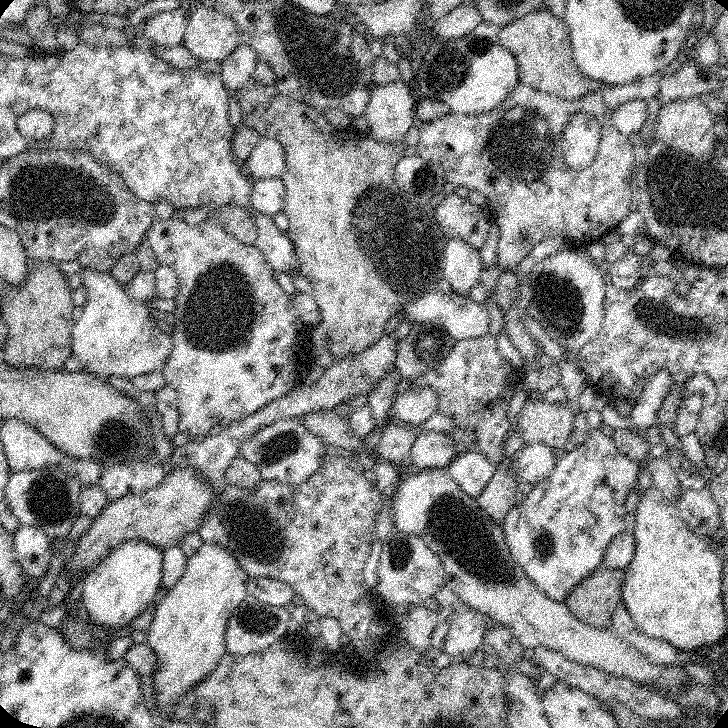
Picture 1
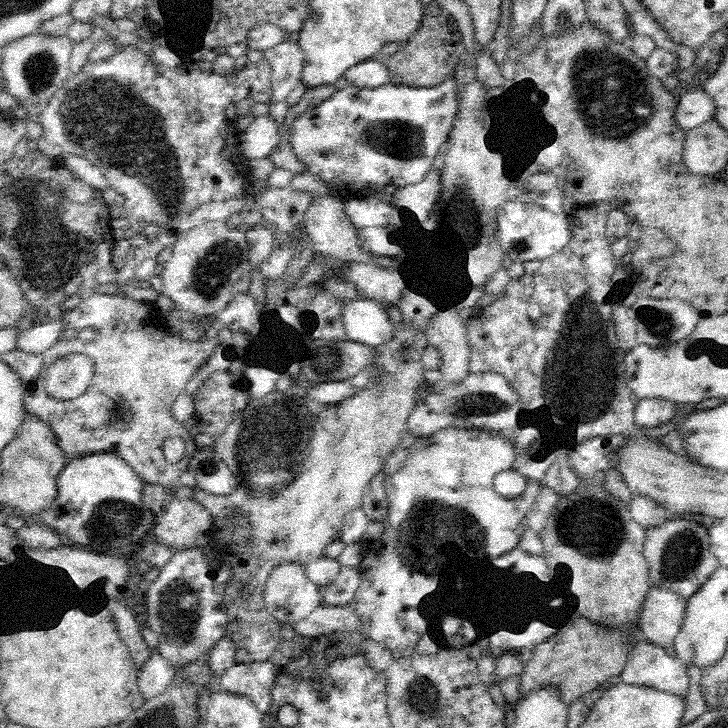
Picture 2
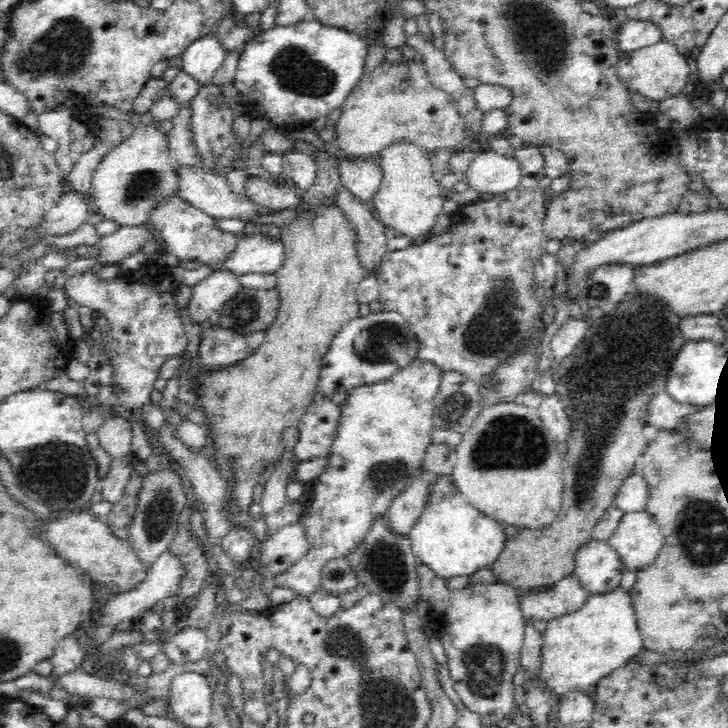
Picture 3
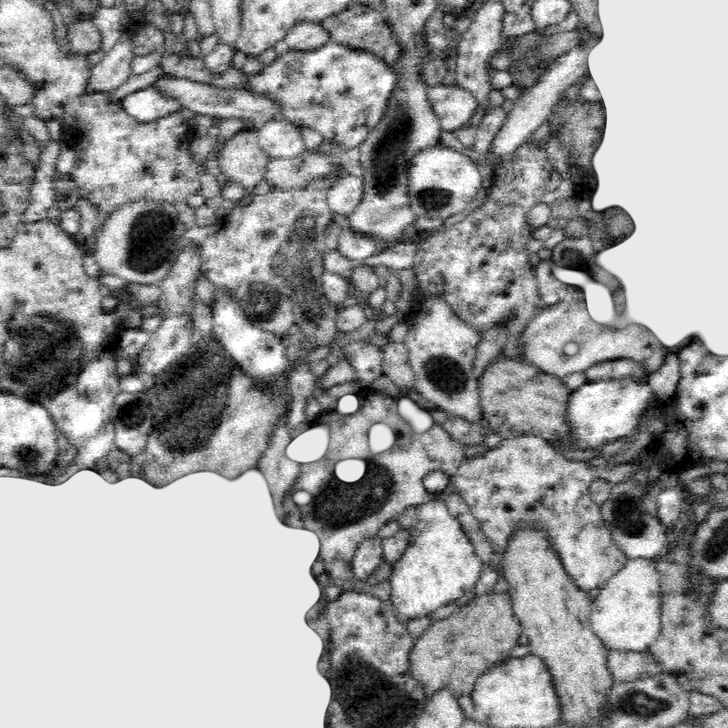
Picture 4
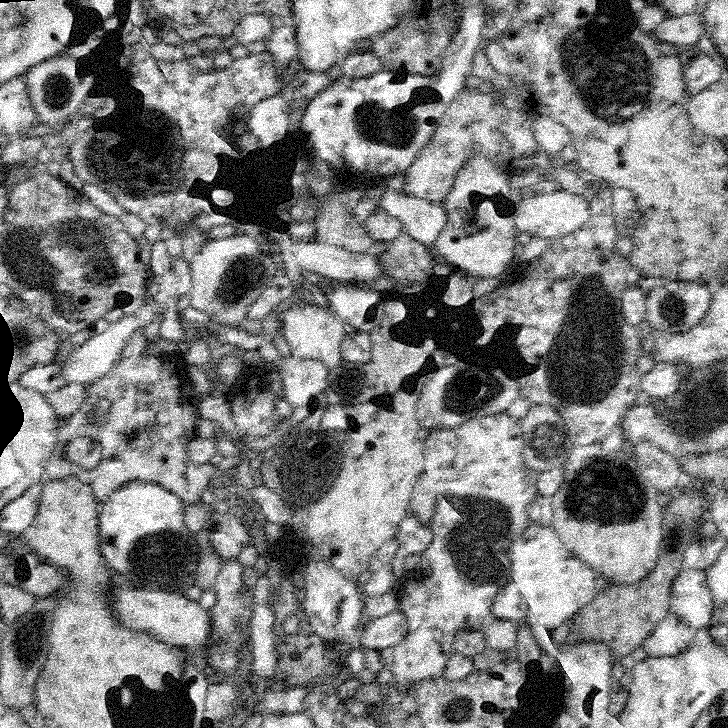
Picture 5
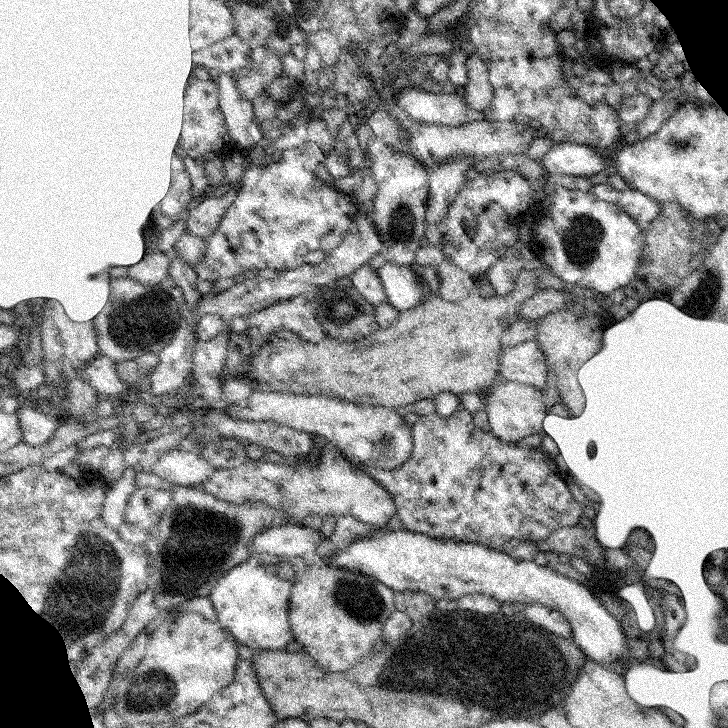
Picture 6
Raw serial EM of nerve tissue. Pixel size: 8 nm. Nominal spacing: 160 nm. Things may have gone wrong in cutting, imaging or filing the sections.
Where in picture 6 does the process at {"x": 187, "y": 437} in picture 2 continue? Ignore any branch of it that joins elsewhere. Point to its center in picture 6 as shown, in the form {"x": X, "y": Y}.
{"x": 192, "y": 120}

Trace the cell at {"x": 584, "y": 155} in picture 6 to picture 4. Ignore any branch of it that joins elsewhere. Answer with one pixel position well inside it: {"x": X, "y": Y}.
{"x": 150, "y": 104}

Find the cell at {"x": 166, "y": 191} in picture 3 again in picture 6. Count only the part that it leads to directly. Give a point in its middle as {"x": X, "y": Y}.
{"x": 430, "y": 145}

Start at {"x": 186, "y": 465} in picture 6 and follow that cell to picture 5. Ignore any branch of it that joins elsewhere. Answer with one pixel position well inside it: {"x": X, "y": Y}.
{"x": 384, "y": 633}

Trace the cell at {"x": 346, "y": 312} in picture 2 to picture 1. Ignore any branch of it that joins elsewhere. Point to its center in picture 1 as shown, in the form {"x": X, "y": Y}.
{"x": 417, "y": 403}

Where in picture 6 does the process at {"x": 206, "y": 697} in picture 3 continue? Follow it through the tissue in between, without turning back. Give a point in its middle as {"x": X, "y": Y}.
{"x": 3, "y": 432}

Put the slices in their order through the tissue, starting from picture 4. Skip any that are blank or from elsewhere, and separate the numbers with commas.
4, 1, 2, 5, 3, 6

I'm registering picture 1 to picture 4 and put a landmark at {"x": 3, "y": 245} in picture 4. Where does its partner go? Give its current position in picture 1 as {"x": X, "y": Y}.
{"x": 635, "y": 179}

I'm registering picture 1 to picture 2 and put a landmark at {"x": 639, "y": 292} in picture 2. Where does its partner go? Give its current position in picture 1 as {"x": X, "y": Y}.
{"x": 284, "y": 625}

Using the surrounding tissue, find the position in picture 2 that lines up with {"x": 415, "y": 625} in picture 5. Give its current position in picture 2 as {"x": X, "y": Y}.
{"x": 372, "y": 607}

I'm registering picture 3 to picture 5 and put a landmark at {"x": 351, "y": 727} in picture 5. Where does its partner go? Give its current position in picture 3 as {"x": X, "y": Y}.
{"x": 232, "y": 649}

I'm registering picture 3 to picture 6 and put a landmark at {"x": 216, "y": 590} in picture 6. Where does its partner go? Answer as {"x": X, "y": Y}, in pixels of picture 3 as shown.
{"x": 430, "y": 559}

